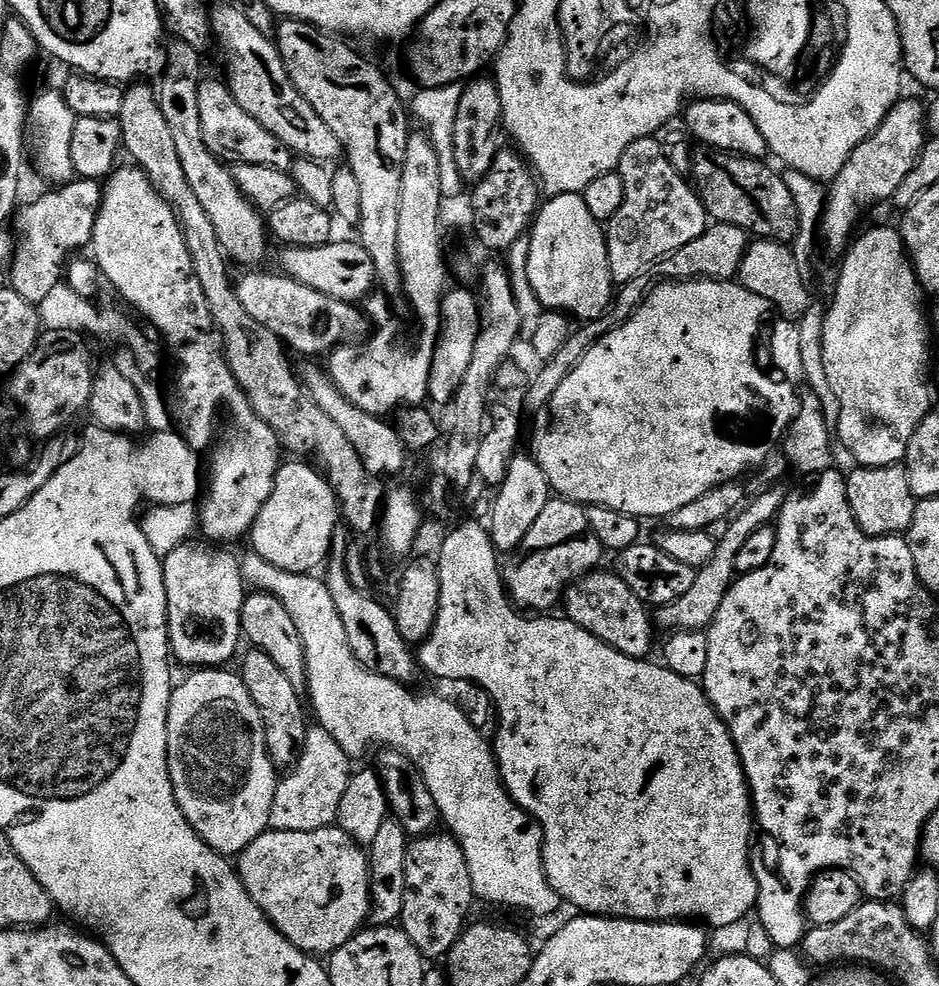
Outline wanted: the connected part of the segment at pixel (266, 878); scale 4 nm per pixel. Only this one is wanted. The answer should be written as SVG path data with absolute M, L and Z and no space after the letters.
M333 826L313 832L263 832L240 853L238 871L250 898L291 944L309 954L331 954L346 946L369 919L369 863L362 845Z

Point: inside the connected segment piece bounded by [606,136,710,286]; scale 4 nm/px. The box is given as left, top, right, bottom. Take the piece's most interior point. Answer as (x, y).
(662, 212)

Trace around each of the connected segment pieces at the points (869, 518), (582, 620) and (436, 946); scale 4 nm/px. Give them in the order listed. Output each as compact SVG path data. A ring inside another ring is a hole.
M856 466L853 469L853 472L849 471L846 476L848 501L861 530L868 536L898 536L907 533L914 522L914 514L918 503L918 493L912 489L912 483L908 480L907 471L900 466L890 468L862 468Z
M604 571L589 572L568 589L562 601L563 607L568 607L567 619L630 658L643 660L651 657L654 620L649 609L640 601L638 594L622 582L620 575L615 571Z
M451 834L439 836L422 836L413 839L408 846L406 854L406 903L402 906L398 924L414 942L414 946L429 961L447 957L448 952L458 942L458 938L464 933L469 923L468 911L472 908L474 893L472 879L470 878L470 866L466 860L466 854L459 841Z

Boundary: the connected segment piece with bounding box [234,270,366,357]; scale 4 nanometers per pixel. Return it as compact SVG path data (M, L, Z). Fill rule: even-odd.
M262 270L245 271L245 276L235 281L238 302L242 302L246 314L250 314L254 322L266 326L266 330L270 330L293 353L323 357L333 348L355 341L364 324L366 328L365 313L361 309L359 312L356 304L318 294L318 290L310 290L310 286L302 286L302 282L291 280L289 276L267 276L258 271Z

